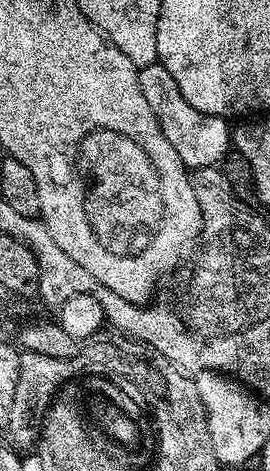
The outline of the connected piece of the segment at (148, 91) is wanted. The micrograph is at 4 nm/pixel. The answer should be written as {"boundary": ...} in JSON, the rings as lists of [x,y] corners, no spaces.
{"boundary":[[[160,63],[140,66],[137,78],[139,91],[143,91],[151,111],[155,111],[155,119],[159,119],[159,127],[167,143],[175,147],[175,155],[183,159],[186,169],[192,171],[212,165],[220,166],[224,162],[225,154],[231,149],[230,122],[223,117],[195,111],[195,107],[191,107],[191,103],[183,99],[183,91],[179,91],[175,79],[171,79],[171,71],[167,71],[167,67],[163,67]]]}

